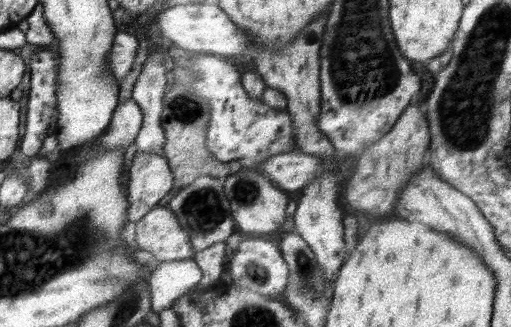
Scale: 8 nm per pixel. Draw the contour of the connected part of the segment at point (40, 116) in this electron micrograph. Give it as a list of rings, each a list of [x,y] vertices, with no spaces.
[[[40,51],[31,57],[31,79],[30,79],[30,95],[27,109],[27,122],[25,122],[25,135],[23,136],[23,146],[19,146],[19,152],[32,158],[36,158],[43,144],[43,141],[49,135],[49,126],[53,120],[53,114],[57,108],[56,92],[58,77],[58,66],[60,66],[59,51]]]

